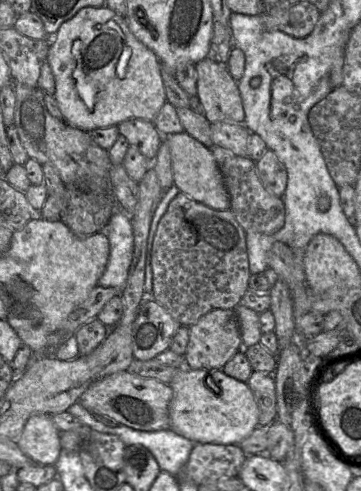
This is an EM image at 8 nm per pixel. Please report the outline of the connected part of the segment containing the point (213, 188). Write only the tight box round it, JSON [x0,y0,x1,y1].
[162,131,231,210]

